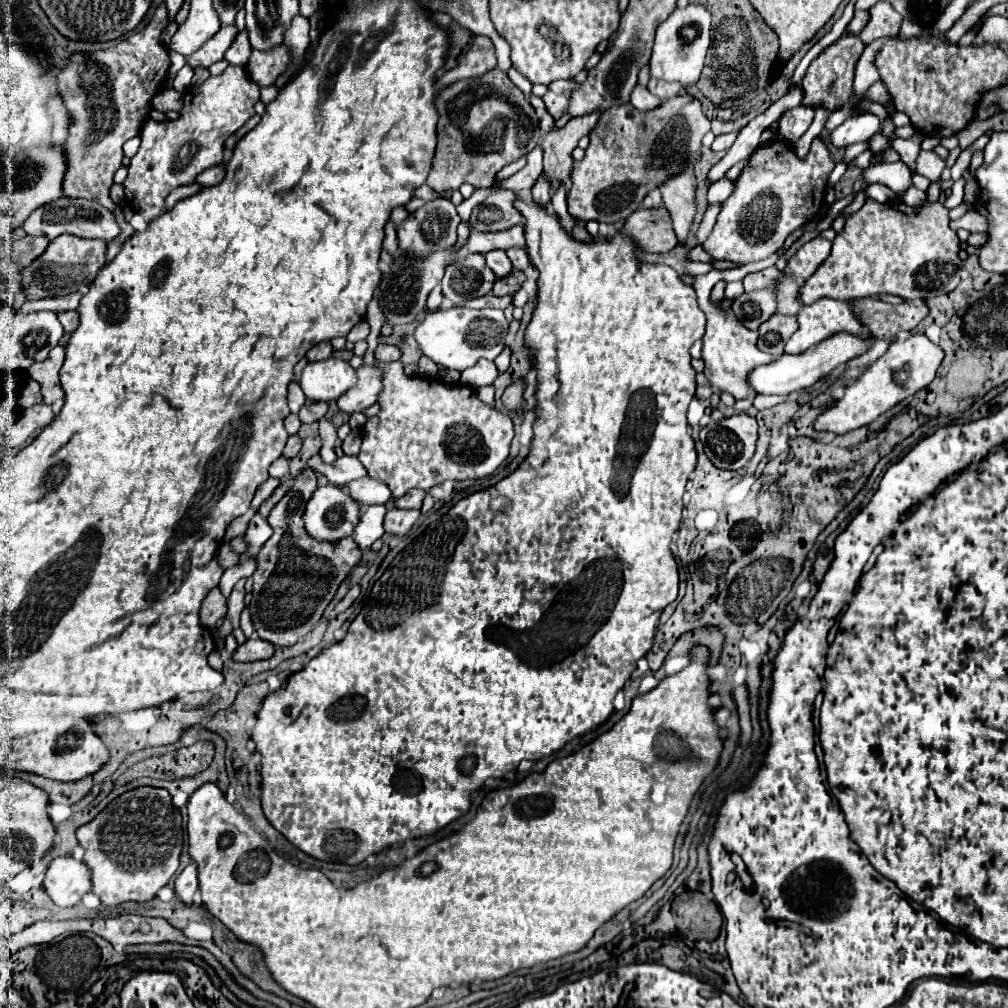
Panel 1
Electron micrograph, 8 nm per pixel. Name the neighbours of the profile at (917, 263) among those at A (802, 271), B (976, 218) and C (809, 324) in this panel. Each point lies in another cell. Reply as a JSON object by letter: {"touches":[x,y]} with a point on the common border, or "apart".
{"A":{"touches":[821,263]},"B":{"touches":[951,228]},"C":{"touches":[830,297]}}

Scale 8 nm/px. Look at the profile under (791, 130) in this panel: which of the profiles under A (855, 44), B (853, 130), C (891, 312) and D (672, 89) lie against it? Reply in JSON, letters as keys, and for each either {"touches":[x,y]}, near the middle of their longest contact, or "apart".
{"A":{"touches":[810,105]},"B":"apart","C":"apart","D":"apart"}

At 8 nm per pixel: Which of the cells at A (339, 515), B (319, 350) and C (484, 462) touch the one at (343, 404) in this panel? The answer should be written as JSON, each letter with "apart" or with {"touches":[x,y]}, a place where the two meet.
{"A":"apart","B":"apart","C":{"touches":[380,380]}}

